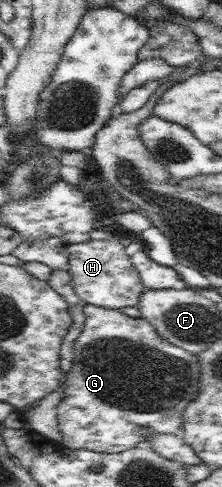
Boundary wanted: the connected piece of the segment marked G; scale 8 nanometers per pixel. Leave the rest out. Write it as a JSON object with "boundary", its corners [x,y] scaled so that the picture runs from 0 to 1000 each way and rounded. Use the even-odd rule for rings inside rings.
{"boundary":[[[396,622],[383,624],[378,643],[387,659],[333,706],[329,747],[288,772],[293,797],[261,834],[275,912],[329,924],[378,920],[518,932],[658,903],[658,895],[631,891],[635,877],[676,879],[676,893],[788,891],[820,883],[820,850],[896,805],[892,729],[743,698],[644,651],[590,653],[536,634],[459,632]]]}

